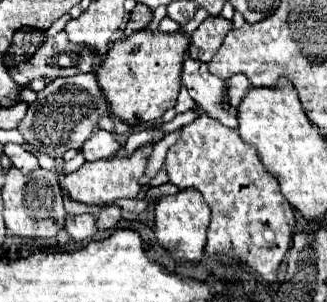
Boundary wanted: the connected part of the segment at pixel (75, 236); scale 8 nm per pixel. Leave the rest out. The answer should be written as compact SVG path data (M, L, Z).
M67 215L67 225L65 225L69 237L75 243L83 243L87 239L91 239L91 235L97 231L95 227L95 217L93 215Z

